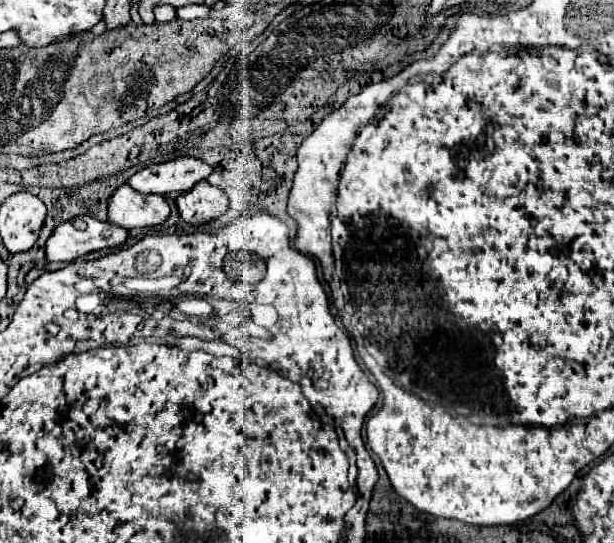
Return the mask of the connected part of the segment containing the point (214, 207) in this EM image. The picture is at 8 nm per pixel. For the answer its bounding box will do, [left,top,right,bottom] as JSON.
[177,181,229,225]

